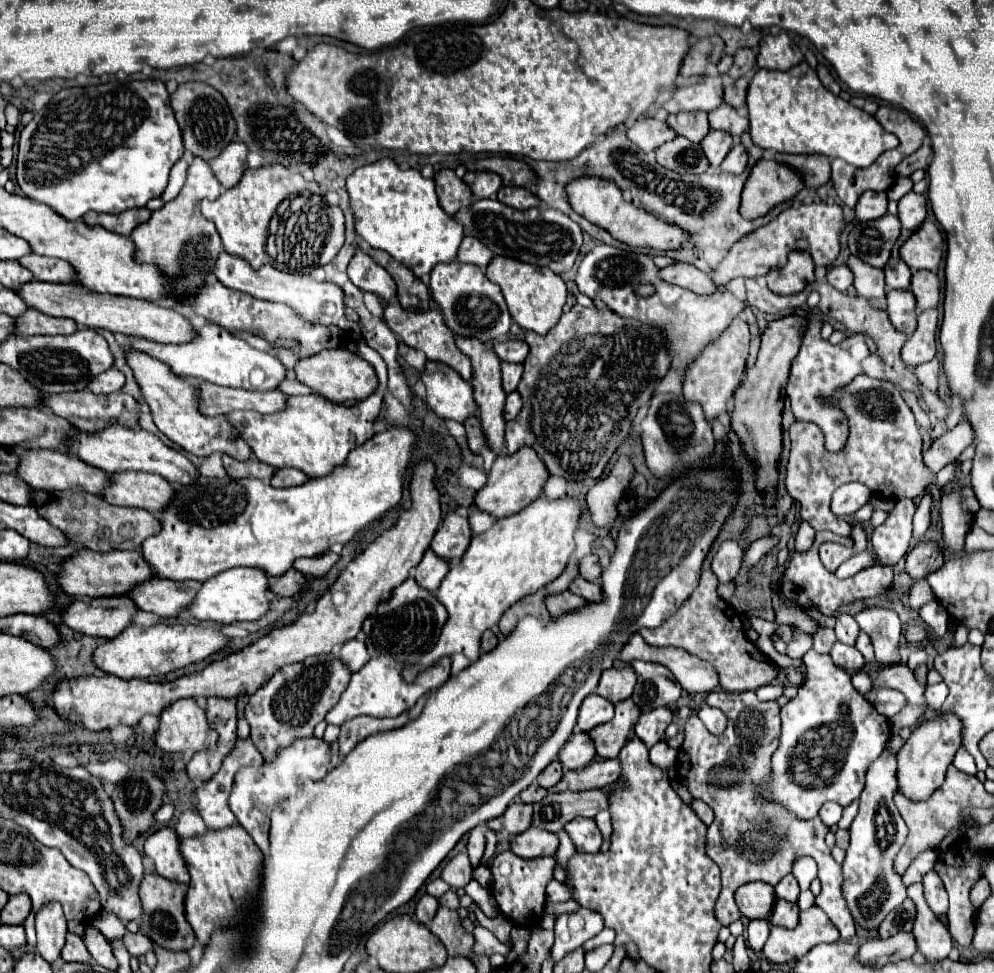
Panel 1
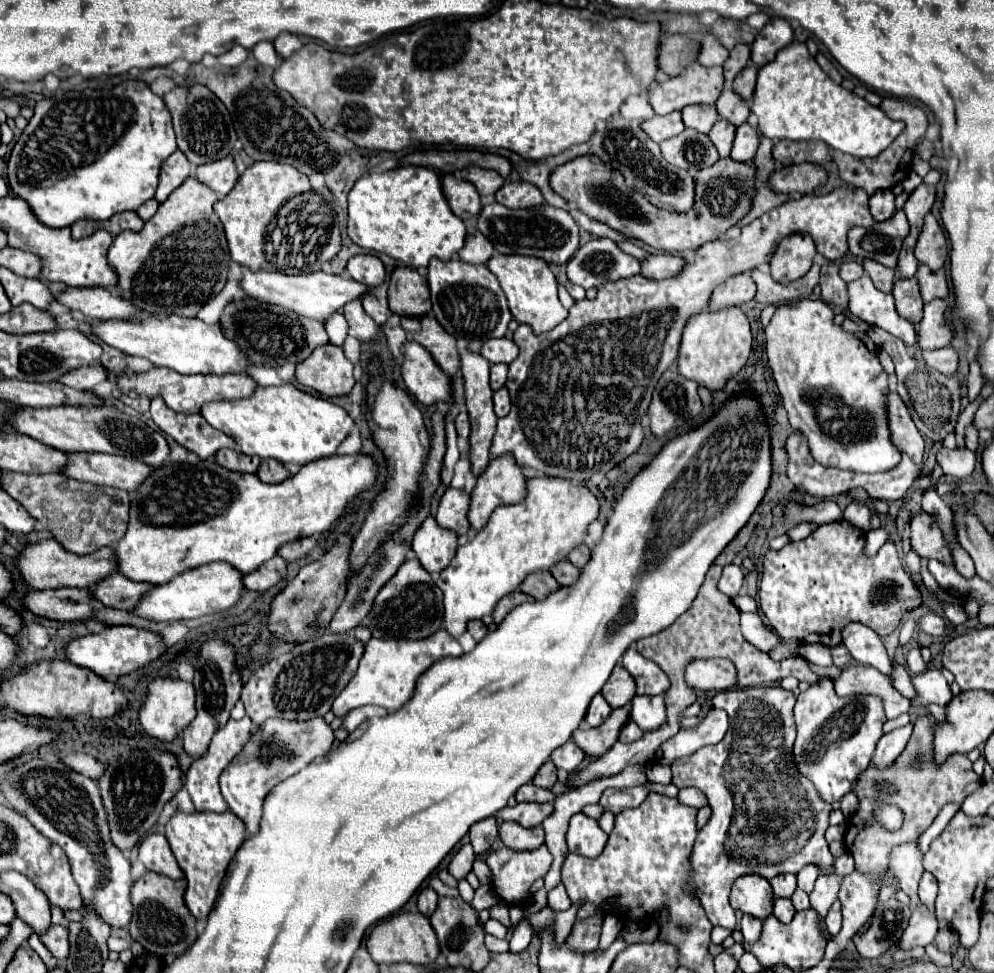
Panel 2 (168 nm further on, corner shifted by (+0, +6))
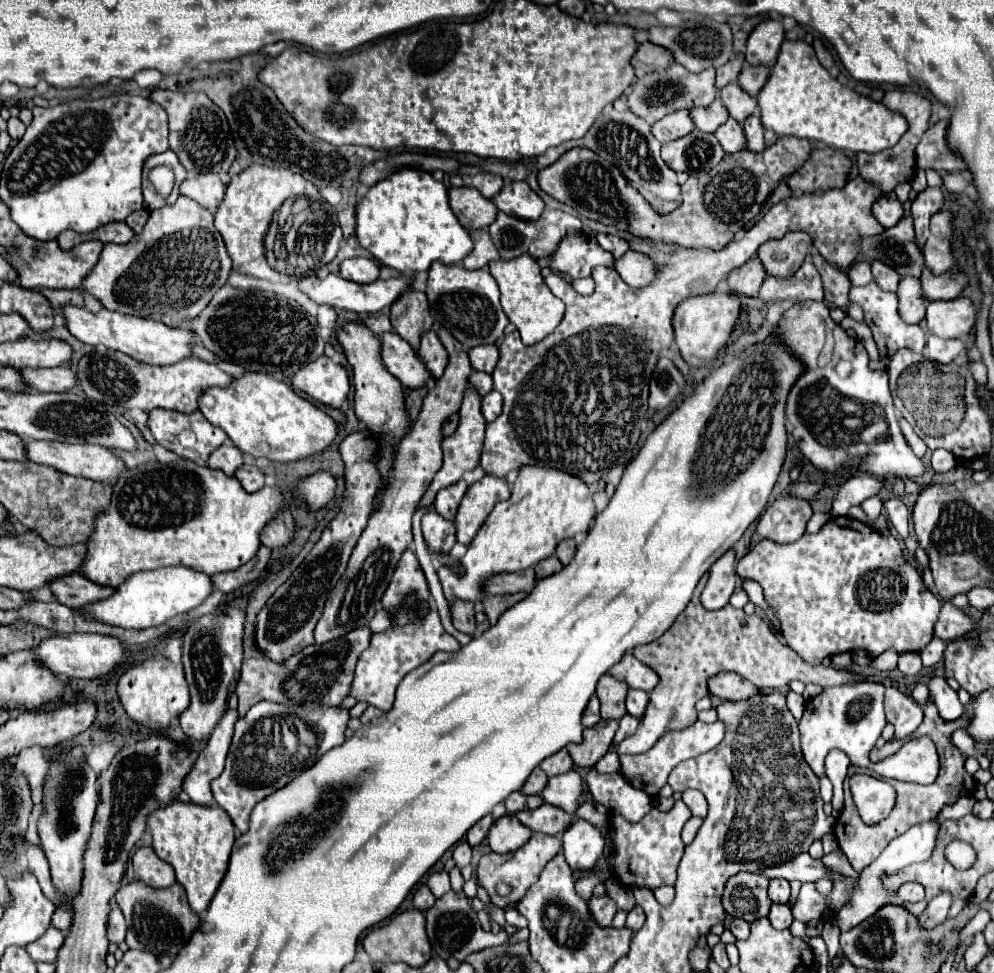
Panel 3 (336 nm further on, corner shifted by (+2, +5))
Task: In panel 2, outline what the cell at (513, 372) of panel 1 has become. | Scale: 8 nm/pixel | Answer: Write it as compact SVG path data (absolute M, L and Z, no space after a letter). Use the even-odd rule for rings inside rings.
M499 363L499 365L491 365L491 377L489 377L489 385L493 391L501 389L507 381L507 365Z

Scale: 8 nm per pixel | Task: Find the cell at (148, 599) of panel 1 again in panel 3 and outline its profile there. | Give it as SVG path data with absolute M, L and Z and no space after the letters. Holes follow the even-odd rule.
M75 572L71 576L63 576L51 582L51 592L61 604L77 608L85 606L85 602L97 602L97 598L109 598L109 594L113 594L113 588L101 586L83 576L81 572Z

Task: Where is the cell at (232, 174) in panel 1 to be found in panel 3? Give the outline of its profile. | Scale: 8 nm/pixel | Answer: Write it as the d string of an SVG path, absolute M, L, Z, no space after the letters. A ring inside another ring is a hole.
M209 172L209 174L189 174L179 190L183 196L189 196L201 206L215 212L225 196L225 188L227 186L221 182L219 174Z

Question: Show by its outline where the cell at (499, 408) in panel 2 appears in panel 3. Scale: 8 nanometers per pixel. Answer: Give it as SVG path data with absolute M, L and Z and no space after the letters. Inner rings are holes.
M491 390L487 396L483 396L483 416L487 422L493 422L503 408L503 398L497 390Z

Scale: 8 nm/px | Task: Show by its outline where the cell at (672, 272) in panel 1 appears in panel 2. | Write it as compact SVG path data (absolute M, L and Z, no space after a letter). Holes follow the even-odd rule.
M651 255L641 261L641 275L647 279L667 279L683 269L683 257L679 255Z

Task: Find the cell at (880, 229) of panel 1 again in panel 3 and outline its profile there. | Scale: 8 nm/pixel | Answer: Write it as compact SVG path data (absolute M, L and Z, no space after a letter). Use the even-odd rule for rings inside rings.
M905 214L897 226L883 230L877 236L861 238L861 256L893 266L899 276L921 276L923 256L915 246L913 218Z

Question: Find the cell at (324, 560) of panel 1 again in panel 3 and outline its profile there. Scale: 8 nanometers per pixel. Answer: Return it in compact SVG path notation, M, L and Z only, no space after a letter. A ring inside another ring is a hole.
M285 508L283 514L279 514L263 532L261 532L261 542L263 546L273 548L283 548L287 544L293 542L295 536L295 520L289 514L289 510Z

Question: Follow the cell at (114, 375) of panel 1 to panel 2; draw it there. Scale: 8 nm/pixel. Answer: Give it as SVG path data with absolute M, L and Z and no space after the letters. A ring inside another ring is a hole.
M89 365L89 367L73 369L71 373L61 375L57 381L79 391L91 391L103 379L107 379L107 371L101 365Z

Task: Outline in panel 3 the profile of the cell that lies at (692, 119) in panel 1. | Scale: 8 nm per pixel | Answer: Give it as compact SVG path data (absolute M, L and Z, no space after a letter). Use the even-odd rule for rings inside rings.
M715 98L713 104L709 104L705 108L689 110L689 114L693 118L695 128L701 130L701 132L715 132L729 118L729 112L719 98Z

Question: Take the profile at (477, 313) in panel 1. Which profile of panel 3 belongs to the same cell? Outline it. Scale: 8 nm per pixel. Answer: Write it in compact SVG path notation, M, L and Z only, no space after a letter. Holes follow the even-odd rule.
M433 262L429 268L429 280L425 290L431 314L435 320L435 328L449 330L465 350L471 350L481 344L495 344L501 336L509 318L505 316L499 304L499 286L495 278L487 270L465 270L459 264L445 266L441 262Z

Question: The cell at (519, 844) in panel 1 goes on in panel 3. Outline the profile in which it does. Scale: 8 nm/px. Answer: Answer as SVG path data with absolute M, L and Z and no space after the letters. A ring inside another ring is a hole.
M507 814L493 822L487 836L487 844L493 852L505 854L521 848L523 842L527 842L529 838L531 838L531 830L521 826L521 822L515 816Z

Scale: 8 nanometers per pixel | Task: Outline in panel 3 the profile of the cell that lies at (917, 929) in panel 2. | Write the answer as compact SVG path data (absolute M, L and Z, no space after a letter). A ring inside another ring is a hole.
M945 892L945 894L935 896L935 898L929 902L929 906L925 908L925 912L923 912L921 916L917 916L917 918L919 918L919 924L921 924L925 930L935 928L937 924L941 924L941 922L945 920L949 906L951 906L951 894Z

